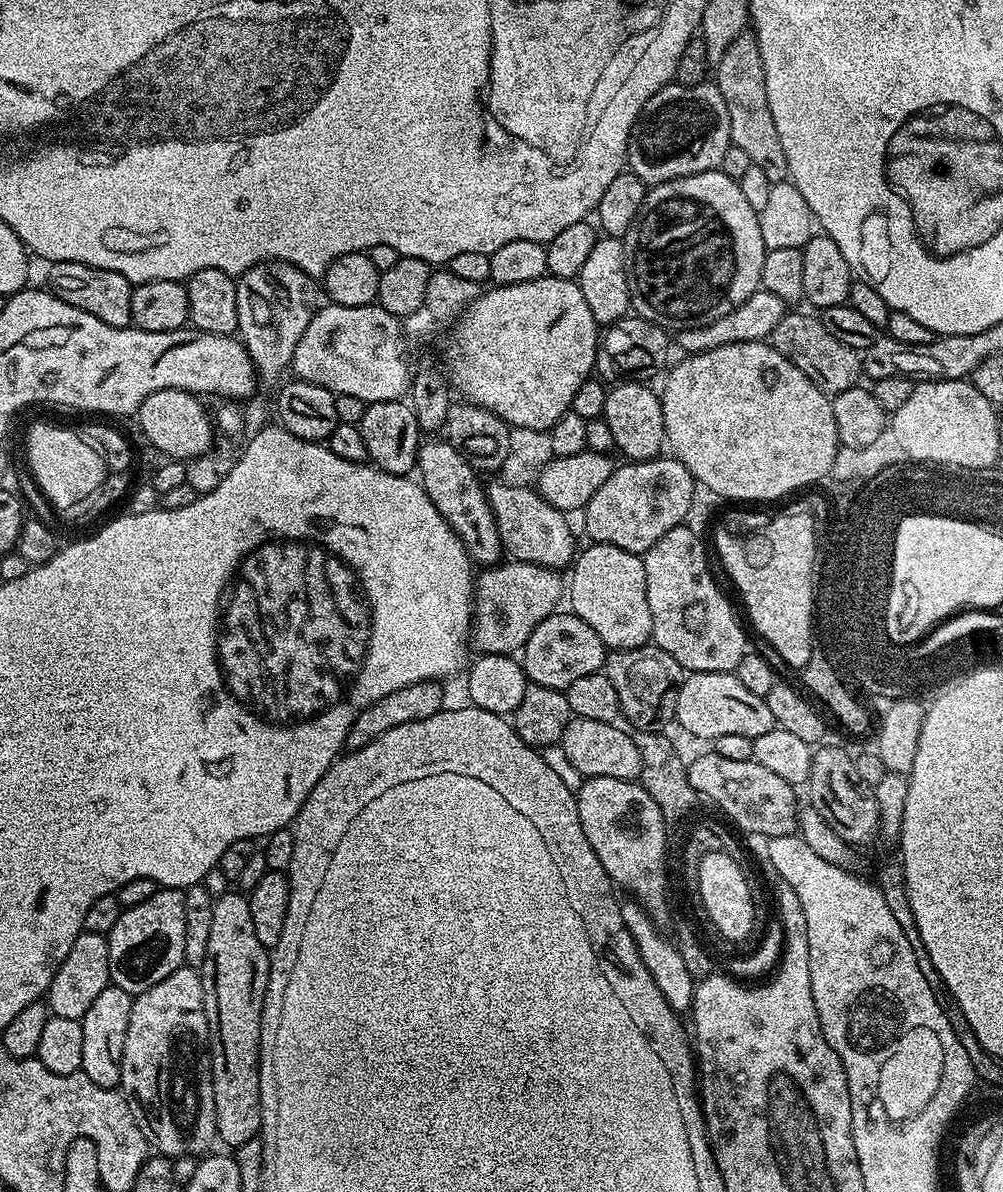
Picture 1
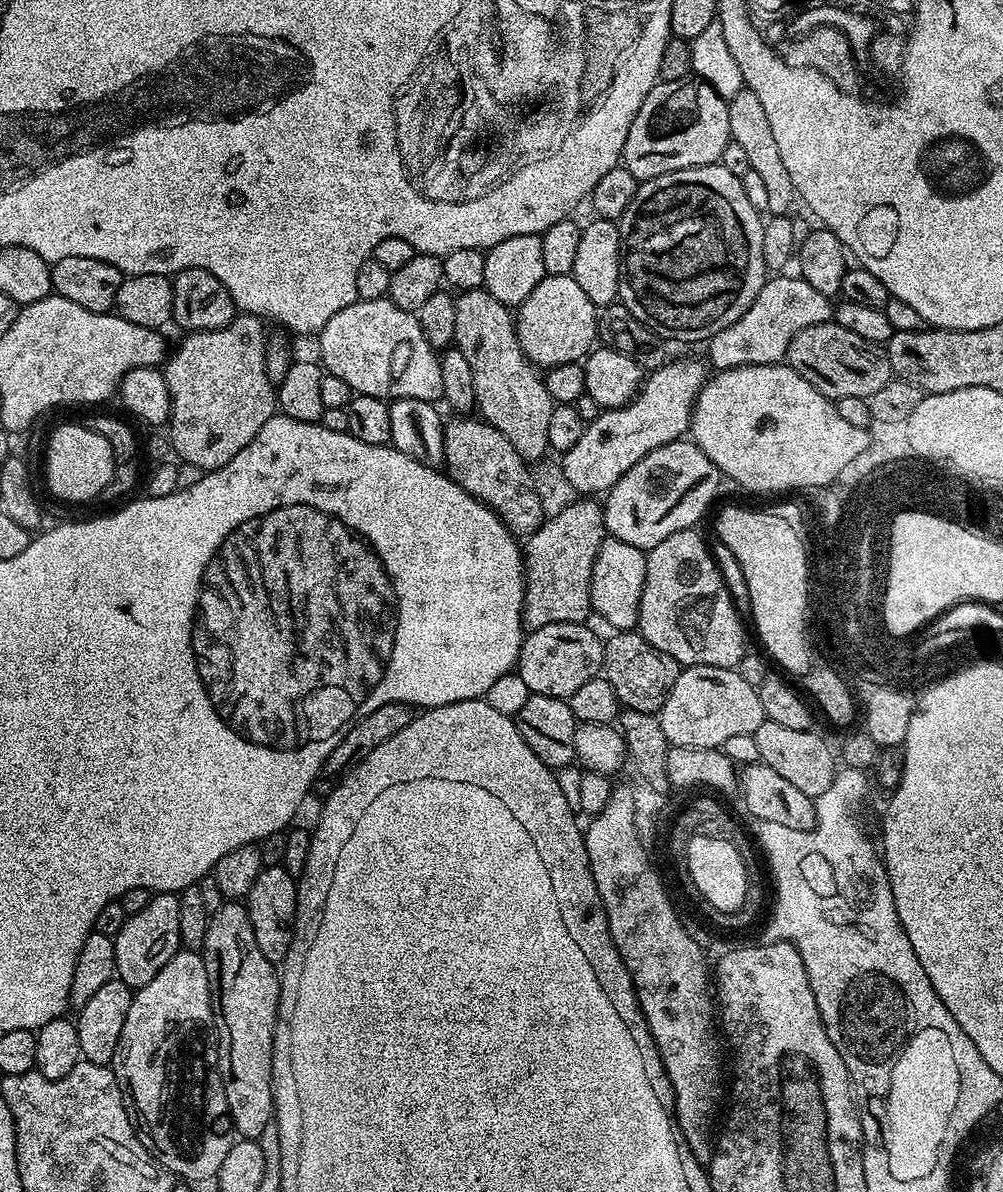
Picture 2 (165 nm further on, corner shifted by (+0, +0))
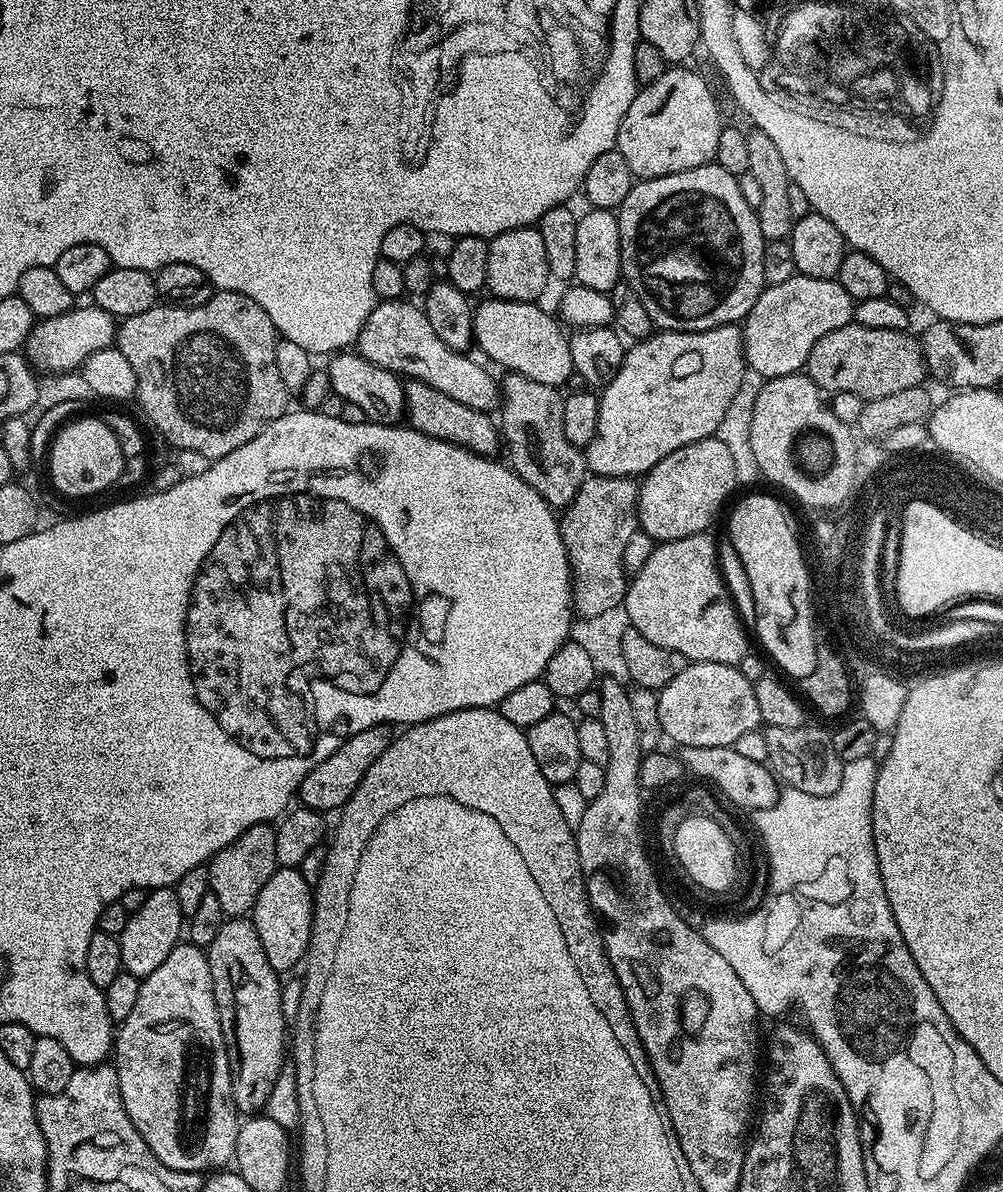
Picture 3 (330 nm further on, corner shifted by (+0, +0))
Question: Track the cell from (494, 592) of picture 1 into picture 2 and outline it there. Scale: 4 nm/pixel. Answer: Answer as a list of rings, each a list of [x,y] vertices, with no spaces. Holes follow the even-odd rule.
[[[576,498],[569,508],[557,516],[549,515],[534,535],[522,544],[524,557],[524,627],[531,630],[550,626],[554,622],[583,624],[593,615],[590,598],[590,578],[594,574],[594,562],[598,558],[600,543],[606,539],[604,531],[604,510],[592,498]]]

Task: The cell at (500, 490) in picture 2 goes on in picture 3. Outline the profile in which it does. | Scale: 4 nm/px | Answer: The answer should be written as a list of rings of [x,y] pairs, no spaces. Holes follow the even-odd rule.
[[[409,379],[403,385],[403,389],[407,419],[411,427],[417,428],[422,434],[457,444],[459,448],[466,448],[489,458],[495,457],[499,448],[501,451],[502,432],[497,421],[489,413],[479,412],[470,406],[462,406],[462,402],[454,402],[454,398],[446,398],[442,390],[434,390],[434,386],[426,382]]]

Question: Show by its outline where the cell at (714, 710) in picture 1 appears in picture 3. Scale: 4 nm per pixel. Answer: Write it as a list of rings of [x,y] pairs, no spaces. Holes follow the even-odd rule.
[[[699,662],[689,663],[686,670],[682,670],[682,674],[678,674],[678,678],[674,678],[674,682],[670,682],[666,687],[659,689],[660,701],[658,702],[658,718],[660,719],[660,731],[665,737],[668,736],[680,748],[705,748],[706,746],[722,746],[723,748],[731,746],[742,734],[747,732],[755,732],[761,727],[762,721],[758,714],[758,698],[753,681],[748,680],[740,673],[739,667],[731,664],[702,664]]]

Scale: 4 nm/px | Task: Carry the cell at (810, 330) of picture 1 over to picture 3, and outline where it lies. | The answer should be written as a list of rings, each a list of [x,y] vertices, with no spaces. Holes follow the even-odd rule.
[[[858,323],[847,324],[846,327],[840,327],[838,330],[831,331],[830,334],[823,335],[822,338],[814,344],[810,354],[808,355],[805,364],[805,373],[819,386],[821,391],[826,394],[833,394],[836,392],[852,392],[865,400],[873,400],[874,398],[884,398],[889,394],[894,394],[895,391],[906,390],[914,387],[919,387],[926,377],[926,365],[924,363],[924,353],[921,343],[916,341],[909,335],[907,331],[892,331],[892,330],[873,330],[869,327],[863,327]]]

